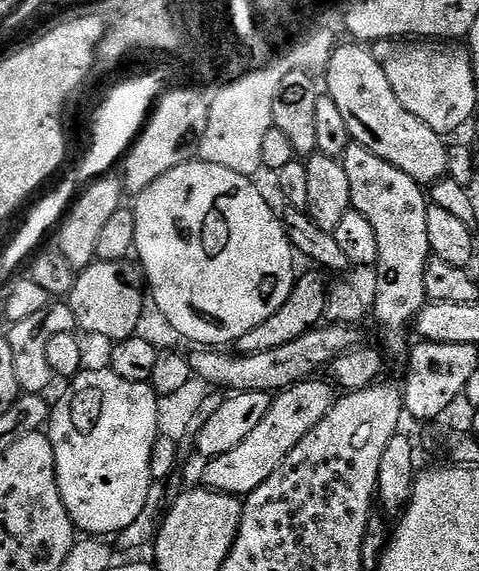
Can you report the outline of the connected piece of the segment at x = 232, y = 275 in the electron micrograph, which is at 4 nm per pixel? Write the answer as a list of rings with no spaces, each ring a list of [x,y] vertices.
[[[190,159],[181,165],[177,165],[168,175],[160,175],[150,186],[142,193],[137,194],[136,203],[133,202],[134,210],[134,230],[136,239],[134,240],[134,253],[136,257],[142,260],[140,264],[141,272],[144,274],[145,284],[148,286],[148,293],[154,296],[154,305],[162,312],[162,317],[179,333],[182,337],[187,337],[190,341],[195,341],[198,347],[230,347],[233,346],[248,331],[260,327],[288,299],[296,280],[294,273],[294,261],[296,254],[294,248],[290,245],[290,240],[286,234],[286,228],[283,227],[279,214],[274,214],[272,206],[266,202],[266,197],[253,185],[254,182],[249,176],[237,174],[236,171],[230,171],[227,167],[216,166],[215,163],[208,163],[199,159]]]

